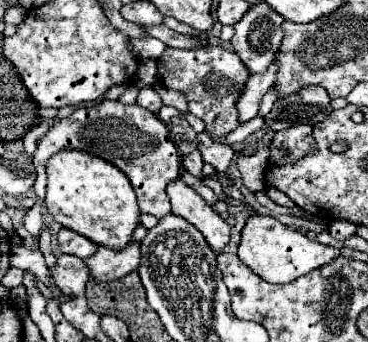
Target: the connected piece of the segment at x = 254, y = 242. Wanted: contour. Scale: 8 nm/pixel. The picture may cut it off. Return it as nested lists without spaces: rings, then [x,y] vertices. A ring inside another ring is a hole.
[[[251,215],[241,231],[241,243],[237,255],[261,279],[283,285],[335,261],[341,255],[341,251],[335,247],[321,245],[319,241],[311,241],[307,235],[281,225],[275,217]]]

